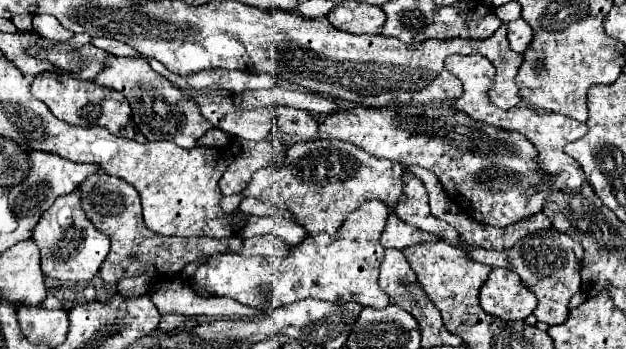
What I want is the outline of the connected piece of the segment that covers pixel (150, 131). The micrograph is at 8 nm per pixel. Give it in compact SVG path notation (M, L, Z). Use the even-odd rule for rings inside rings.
M110 54L110 58L106 58L106 68L98 72L94 82L98 86L122 92L122 96L130 102L134 124L148 140L170 140L182 148L194 148L198 138L202 138L212 128L210 122L202 118L198 104L190 102L190 98L182 98L182 94L178 94L178 88L170 80L162 78L150 68L146 56L122 58Z

